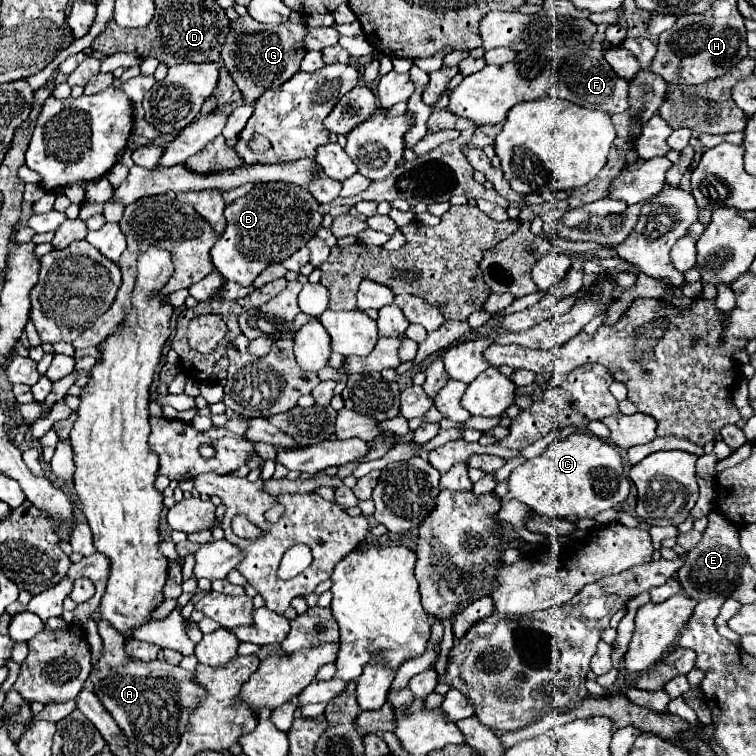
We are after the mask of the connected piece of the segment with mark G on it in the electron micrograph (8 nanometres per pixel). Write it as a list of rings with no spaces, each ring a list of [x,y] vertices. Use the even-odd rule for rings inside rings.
[[[249,14],[239,16],[231,22],[231,30],[227,34],[227,44],[221,50],[221,58],[225,68],[229,70],[233,82],[243,94],[243,100],[253,104],[265,90],[277,88],[287,82],[291,76],[299,72],[299,64],[305,56],[305,24],[285,22],[279,26],[267,26],[255,22]]]

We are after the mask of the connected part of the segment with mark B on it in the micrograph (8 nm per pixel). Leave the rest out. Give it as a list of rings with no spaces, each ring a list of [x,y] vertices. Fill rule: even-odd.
[[[261,182],[243,198],[237,198],[225,208],[227,228],[211,248],[215,268],[225,280],[241,286],[251,286],[253,280],[271,264],[283,262],[305,246],[321,224],[319,202],[307,188],[287,182]]]

